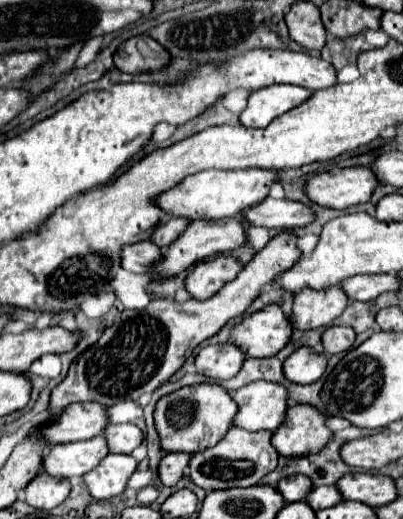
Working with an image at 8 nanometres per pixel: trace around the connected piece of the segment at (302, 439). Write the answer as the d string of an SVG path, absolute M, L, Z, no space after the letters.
M297 403L287 411L285 423L273 433L273 443L279 455L299 457L321 451L331 437L327 415L313 405Z

